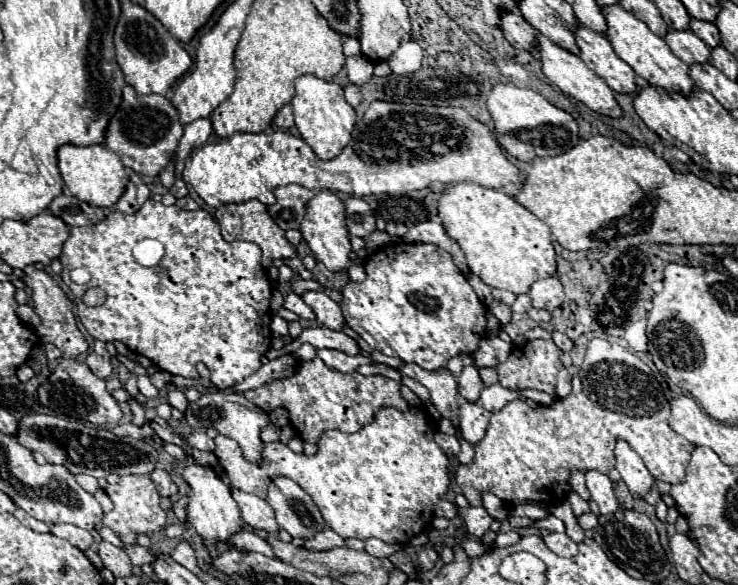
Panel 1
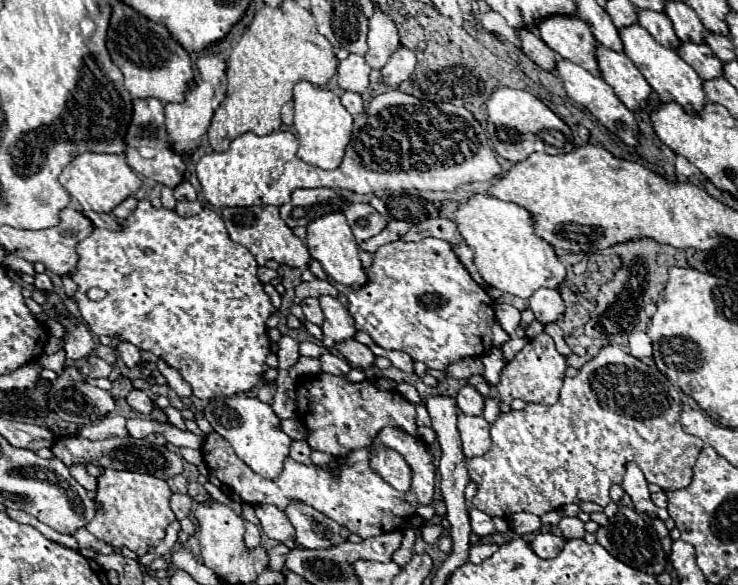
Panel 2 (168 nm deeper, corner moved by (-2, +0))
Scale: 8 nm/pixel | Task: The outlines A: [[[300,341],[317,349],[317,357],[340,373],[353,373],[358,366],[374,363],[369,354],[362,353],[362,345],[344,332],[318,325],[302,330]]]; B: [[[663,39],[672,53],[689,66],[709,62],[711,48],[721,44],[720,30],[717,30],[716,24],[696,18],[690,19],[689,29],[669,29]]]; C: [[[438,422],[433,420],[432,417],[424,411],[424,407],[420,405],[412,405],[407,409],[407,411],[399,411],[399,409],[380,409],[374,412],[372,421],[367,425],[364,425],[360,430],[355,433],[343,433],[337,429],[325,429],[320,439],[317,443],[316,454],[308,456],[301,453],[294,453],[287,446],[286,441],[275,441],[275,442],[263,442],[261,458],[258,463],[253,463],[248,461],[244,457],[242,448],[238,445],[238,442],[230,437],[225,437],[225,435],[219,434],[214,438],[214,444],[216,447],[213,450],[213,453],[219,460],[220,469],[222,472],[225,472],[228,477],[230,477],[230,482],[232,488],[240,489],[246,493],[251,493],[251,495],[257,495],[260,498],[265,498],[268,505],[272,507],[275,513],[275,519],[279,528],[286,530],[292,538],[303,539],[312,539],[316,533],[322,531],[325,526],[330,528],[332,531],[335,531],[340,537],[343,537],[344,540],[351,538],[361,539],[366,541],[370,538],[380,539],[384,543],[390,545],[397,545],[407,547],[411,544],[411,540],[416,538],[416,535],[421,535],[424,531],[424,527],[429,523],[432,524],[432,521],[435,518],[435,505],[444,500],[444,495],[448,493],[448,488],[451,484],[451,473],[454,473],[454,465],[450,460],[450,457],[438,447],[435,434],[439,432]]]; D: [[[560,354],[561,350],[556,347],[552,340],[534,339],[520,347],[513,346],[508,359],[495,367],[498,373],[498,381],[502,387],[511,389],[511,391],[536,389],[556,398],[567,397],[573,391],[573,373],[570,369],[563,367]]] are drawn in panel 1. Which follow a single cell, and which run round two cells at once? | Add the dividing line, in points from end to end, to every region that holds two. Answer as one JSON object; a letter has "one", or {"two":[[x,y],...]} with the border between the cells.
{"A":{"two":[[317,349],[334,348],[347,354],[361,353]]},"B":{"two":[[689,29],[698,35],[710,48]]},"C":{"two":[[265,497],[266,485],[276,475],[288,476],[312,499],[325,525]]},"D":{"two":[[563,368],[555,377],[556,382],[553,391],[555,395]]}}

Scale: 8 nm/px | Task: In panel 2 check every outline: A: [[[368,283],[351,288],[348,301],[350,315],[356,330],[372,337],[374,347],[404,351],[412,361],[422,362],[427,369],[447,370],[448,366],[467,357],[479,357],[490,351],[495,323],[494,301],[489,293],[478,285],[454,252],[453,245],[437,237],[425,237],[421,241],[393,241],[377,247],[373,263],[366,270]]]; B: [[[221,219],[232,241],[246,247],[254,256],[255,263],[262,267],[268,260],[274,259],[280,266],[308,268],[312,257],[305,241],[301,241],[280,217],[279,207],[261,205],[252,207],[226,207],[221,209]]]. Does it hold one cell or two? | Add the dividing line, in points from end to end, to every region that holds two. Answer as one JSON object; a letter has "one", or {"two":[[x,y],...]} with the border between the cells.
{"A":"one","B":"one"}

